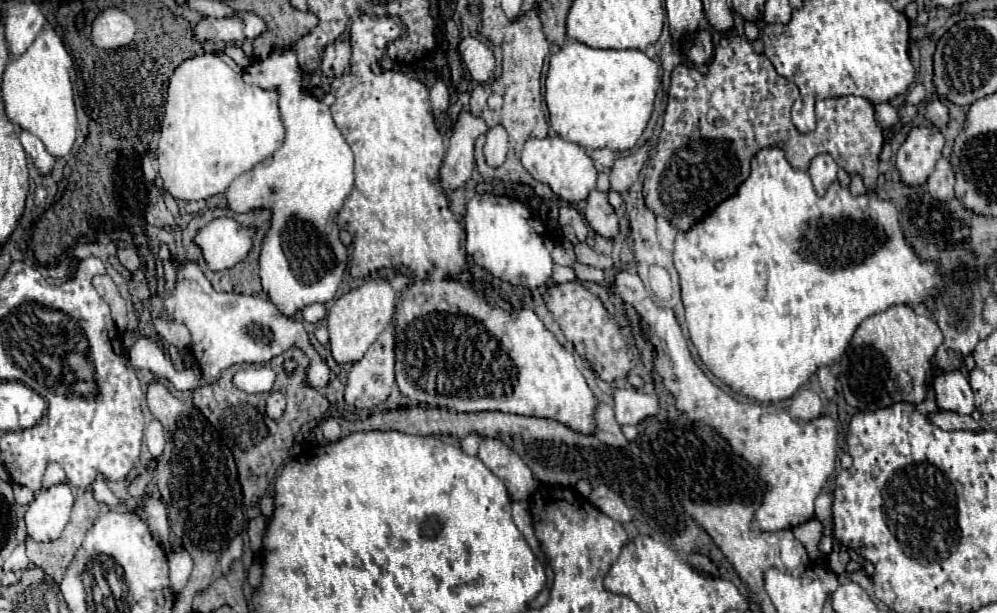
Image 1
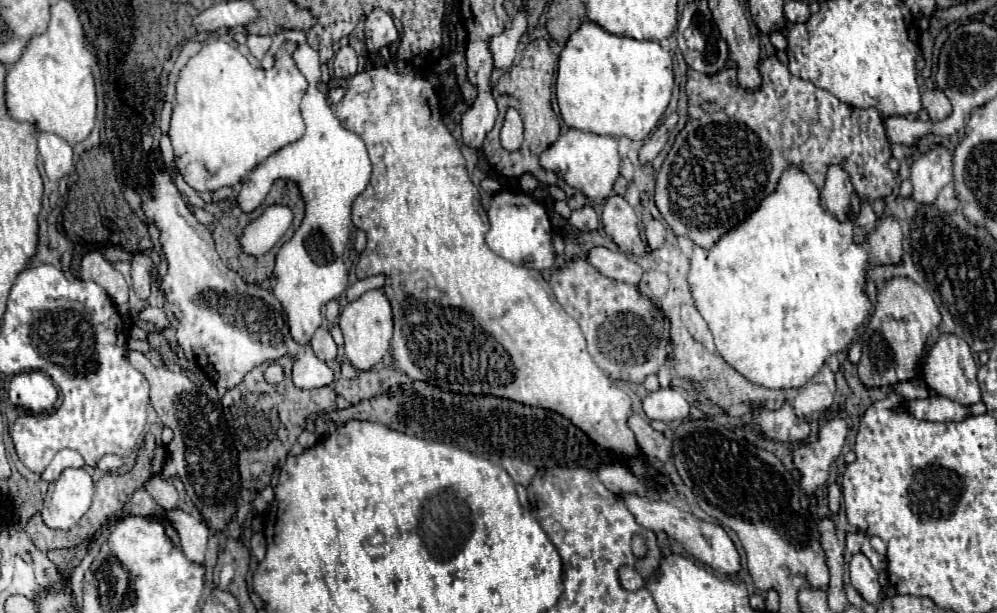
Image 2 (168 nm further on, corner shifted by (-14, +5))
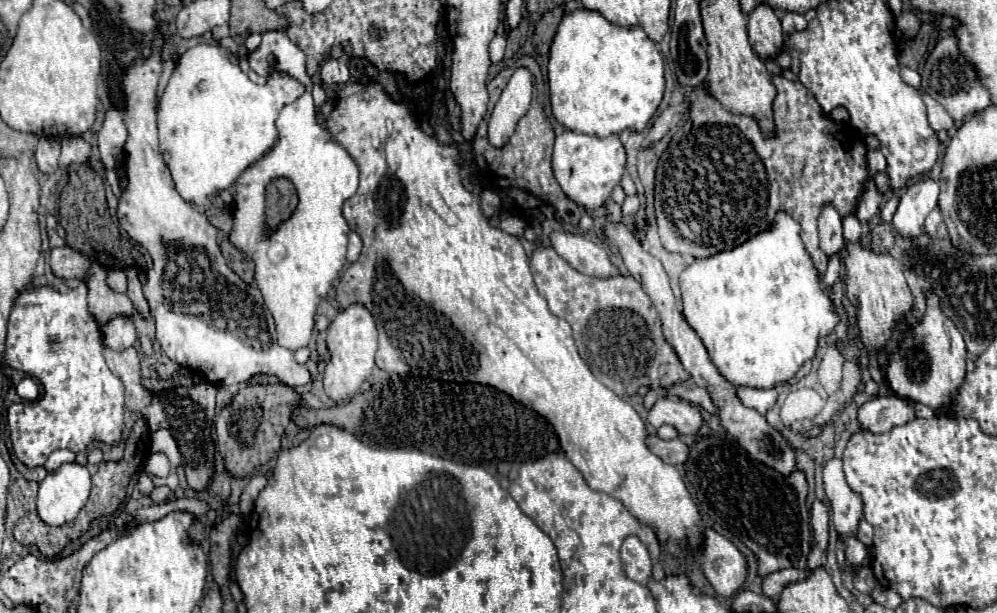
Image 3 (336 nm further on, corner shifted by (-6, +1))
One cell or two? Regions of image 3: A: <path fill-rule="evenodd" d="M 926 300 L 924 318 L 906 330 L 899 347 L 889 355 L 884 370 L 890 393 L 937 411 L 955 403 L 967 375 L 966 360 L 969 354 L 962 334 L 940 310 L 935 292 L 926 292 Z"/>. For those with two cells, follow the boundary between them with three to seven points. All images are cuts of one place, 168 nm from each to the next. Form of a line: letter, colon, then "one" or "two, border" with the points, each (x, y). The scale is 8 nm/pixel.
A: one

